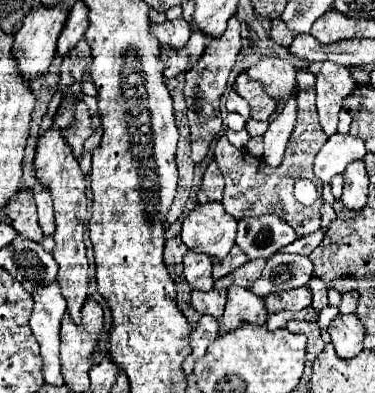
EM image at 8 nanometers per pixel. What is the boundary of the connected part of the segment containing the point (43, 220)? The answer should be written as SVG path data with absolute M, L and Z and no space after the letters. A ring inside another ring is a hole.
M39 185L35 193L35 205L37 205L37 215L39 215L39 225L43 229L43 235L53 235L55 223L53 223L53 201L51 193L47 187Z

